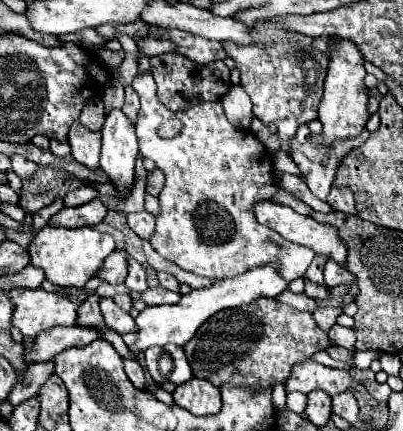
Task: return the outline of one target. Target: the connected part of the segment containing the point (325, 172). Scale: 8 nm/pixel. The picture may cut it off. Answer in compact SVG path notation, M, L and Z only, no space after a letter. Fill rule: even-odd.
M365 128L354 138L334 142L332 148L318 148L316 144L312 144L308 140L304 144L300 144L296 138L290 138L292 160L298 164L298 168L306 176L308 188L316 198L326 200L328 190L336 178L336 168L342 162L342 158L350 150L360 148L369 136L370 132Z

